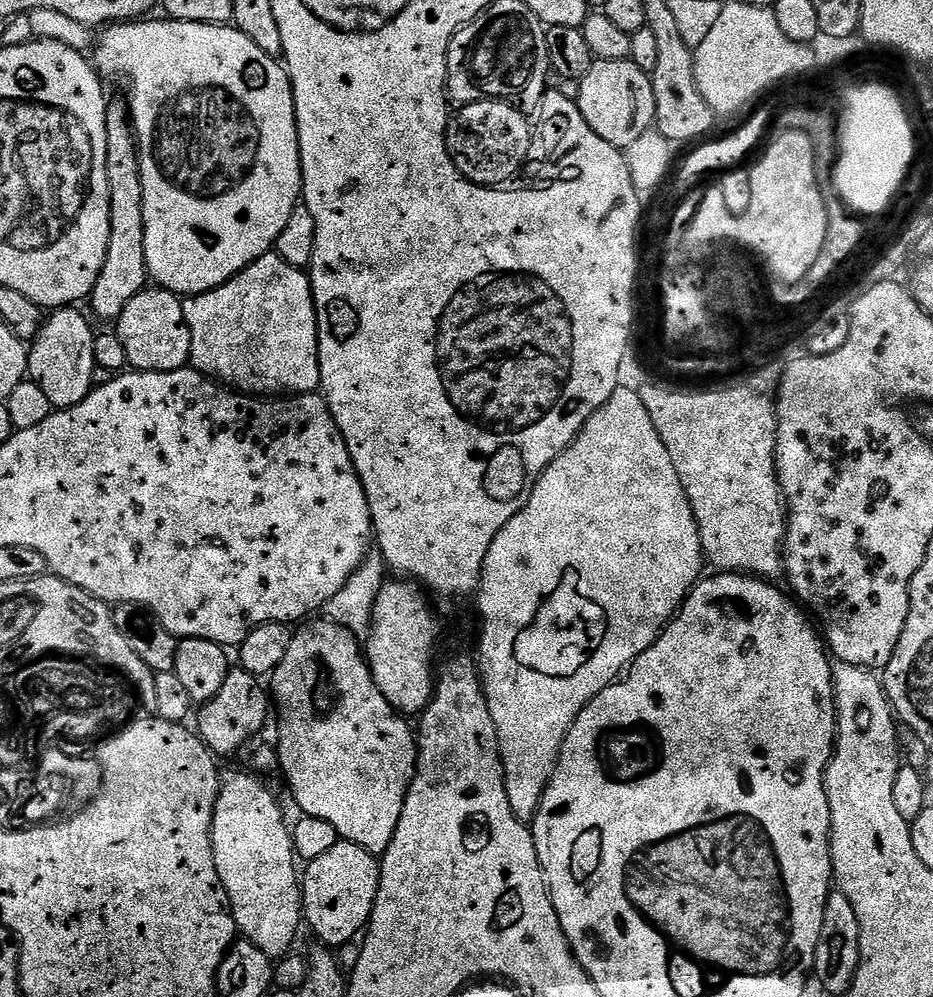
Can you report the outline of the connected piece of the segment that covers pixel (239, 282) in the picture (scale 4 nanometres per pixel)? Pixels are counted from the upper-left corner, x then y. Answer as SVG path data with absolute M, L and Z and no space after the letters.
M276 251L267 252L250 266L246 266L234 278L230 278L222 286L184 300L184 317L190 330L190 364L195 371L203 372L205 377L215 378L221 385L240 394L255 394L260 398L295 398L301 394L312 394L320 388L320 335L316 321L316 307L312 297L312 282L309 273L303 268L290 266Z

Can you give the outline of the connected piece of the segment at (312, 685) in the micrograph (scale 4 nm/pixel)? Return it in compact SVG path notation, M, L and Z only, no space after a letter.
M320 618L309 619L293 631L290 650L286 650L286 658L282 658L282 662L270 677L270 696L274 701L275 711L276 708L280 711L280 737L274 740L278 768L280 772L284 771L284 780L288 783L288 788L292 791L292 796L296 799L297 806L301 808L299 811L303 815L322 818L326 822L330 822L330 826L336 828L336 835L341 841L362 846L362 850L379 858L390 846L390 842L394 838L394 830L398 830L398 818L402 818L402 810L408 797L408 787L412 784L412 778L416 774L414 728L413 725L412 728L408 725L411 723L401 713L390 706L390 702L386 702L382 690L378 690L372 672L368 669L365 649L358 637L350 629L343 628L342 625L336 624L332 620L316 619Z

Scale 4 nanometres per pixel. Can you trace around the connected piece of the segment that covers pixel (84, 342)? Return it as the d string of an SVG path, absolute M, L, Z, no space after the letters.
M69 306L53 311L30 344L28 376L46 393L46 398L50 398L56 410L78 406L78 402L82 402L93 390L91 379L96 368L94 342L97 333L92 332L88 325L89 317L84 317L80 310L79 307Z

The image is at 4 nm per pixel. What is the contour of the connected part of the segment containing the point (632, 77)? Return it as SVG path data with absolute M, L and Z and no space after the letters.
M596 60L590 70L578 81L580 93L574 96L582 118L598 134L606 138L610 146L627 150L637 138L642 138L653 127L656 103L652 89L652 77L638 70L631 60Z

